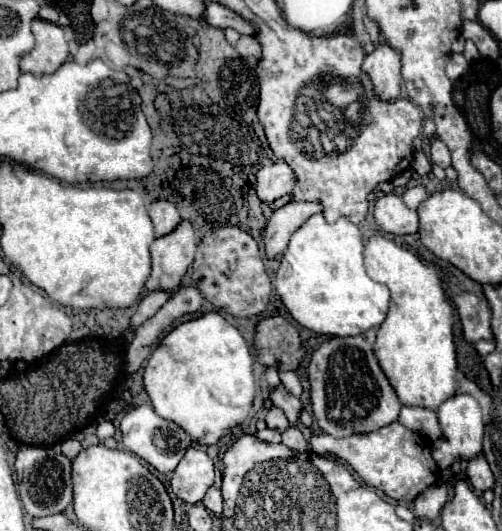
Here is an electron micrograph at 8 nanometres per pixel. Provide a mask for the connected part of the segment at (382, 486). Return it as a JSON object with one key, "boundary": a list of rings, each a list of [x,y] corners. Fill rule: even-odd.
{"boundary":[[[392,422],[370,434],[354,434],[346,438],[318,434],[310,438],[310,450],[322,456],[330,454],[342,462],[348,462],[368,486],[382,490],[396,502],[414,502],[420,492],[436,484],[440,478],[440,470],[430,454],[430,442],[420,434],[408,430],[400,422]]]}

